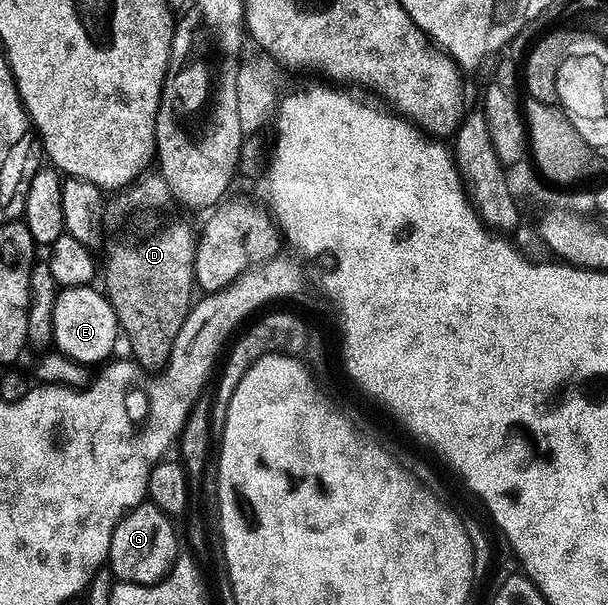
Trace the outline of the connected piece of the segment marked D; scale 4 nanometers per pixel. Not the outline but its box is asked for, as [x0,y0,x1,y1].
[103,215,197,373]

